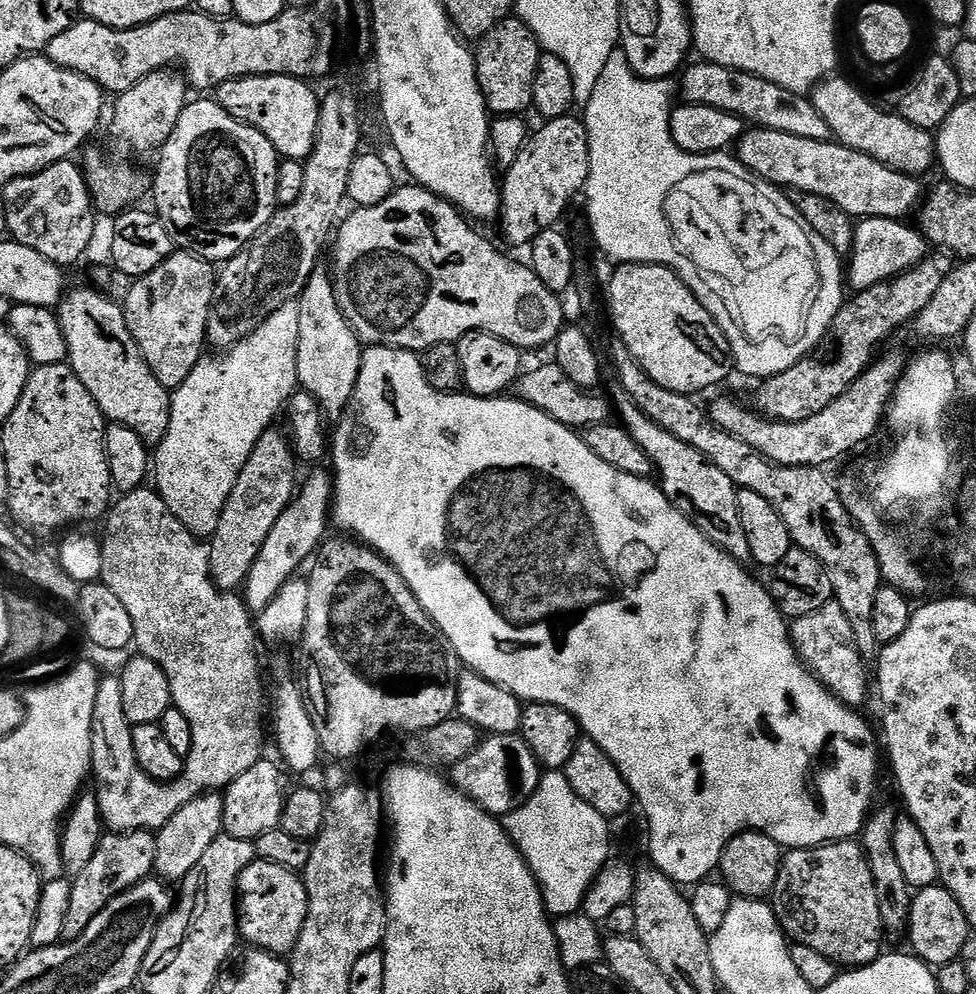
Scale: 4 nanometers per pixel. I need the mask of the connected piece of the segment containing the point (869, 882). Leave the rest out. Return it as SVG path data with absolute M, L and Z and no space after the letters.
M855 839L791 849L781 859L770 903L780 927L795 943L826 954L836 964L873 964L882 954L880 943L886 933L878 914L878 894L868 857Z

